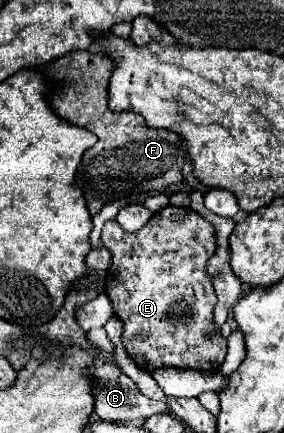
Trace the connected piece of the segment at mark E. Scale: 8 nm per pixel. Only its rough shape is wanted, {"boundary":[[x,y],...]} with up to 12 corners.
{"boundary":[[212,224],[102,228],[106,294],[146,372],[218,372]]}

